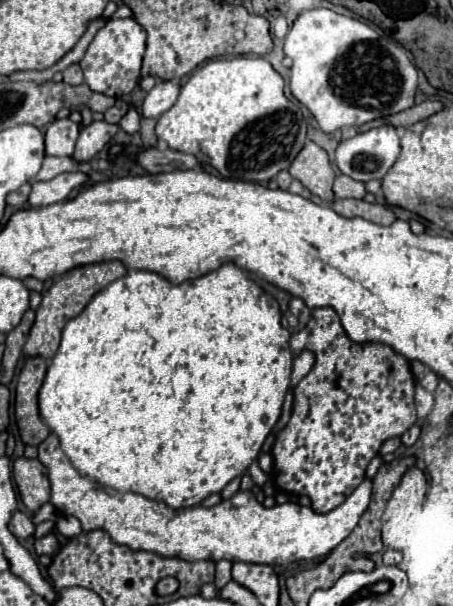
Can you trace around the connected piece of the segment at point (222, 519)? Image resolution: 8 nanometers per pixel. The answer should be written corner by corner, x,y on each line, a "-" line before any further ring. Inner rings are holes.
50,434
38,446
38,460
48,470
52,488
50,504
56,510
76,516
84,532
104,530
116,544
128,546
134,552
156,552
166,558
182,558
190,562
230,560
246,564
286,566
296,560
326,556
354,530
372,496
372,480
366,478
346,498
346,502
328,514
316,514
312,508
304,508
294,502
264,508
252,492
242,490
212,508
194,506
174,512
164,502
154,502
134,492
116,492
86,476
80,476
62,452
54,434

